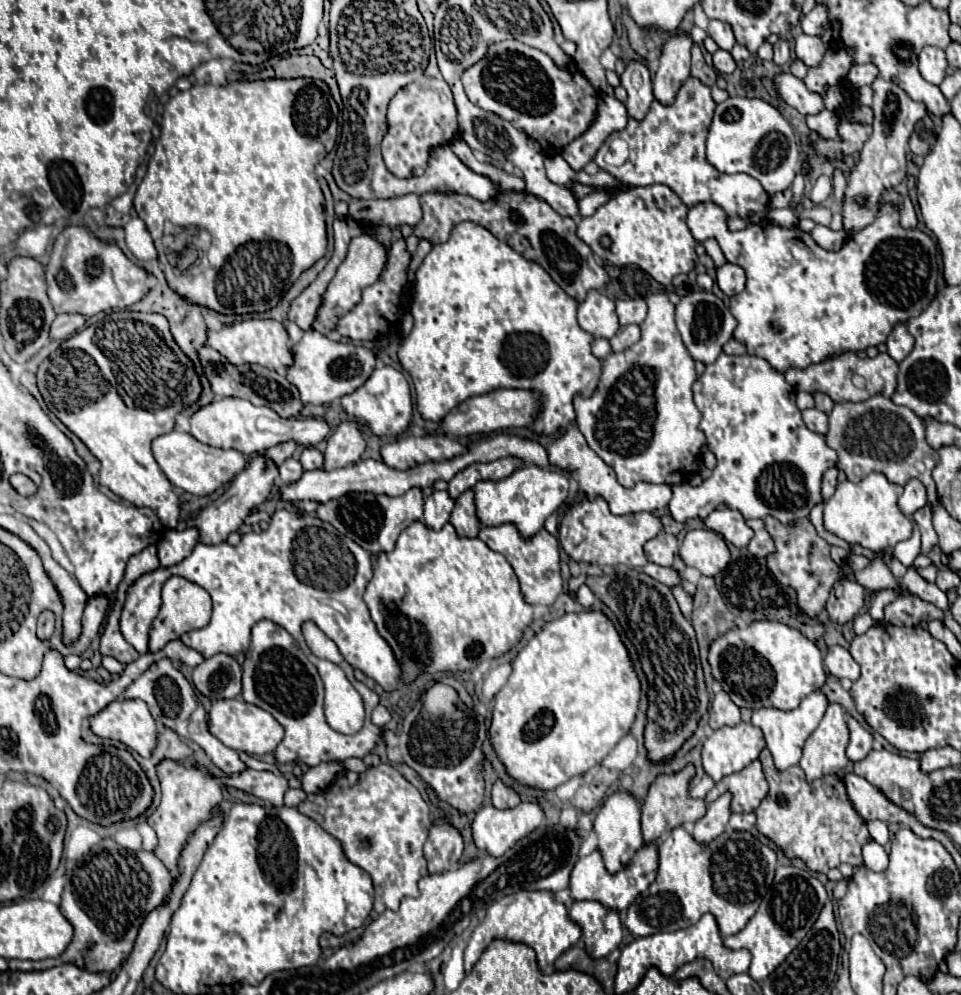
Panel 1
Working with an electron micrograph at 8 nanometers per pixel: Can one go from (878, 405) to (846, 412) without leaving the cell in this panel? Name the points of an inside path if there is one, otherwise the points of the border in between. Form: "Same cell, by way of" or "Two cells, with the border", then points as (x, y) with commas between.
Same cell, by way of (861, 409)

